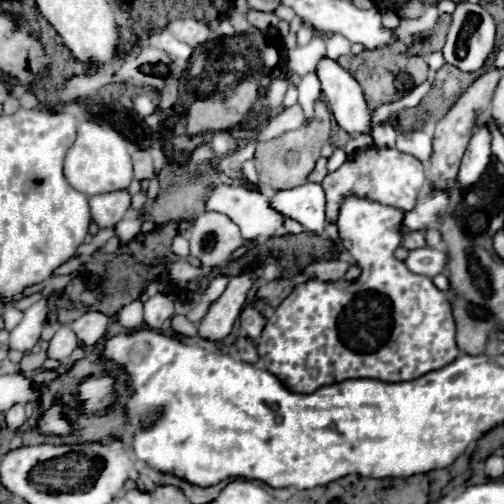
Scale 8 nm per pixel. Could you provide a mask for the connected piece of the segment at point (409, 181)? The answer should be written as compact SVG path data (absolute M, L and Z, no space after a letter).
M369 146L363 152L347 156L345 164L339 170L327 174L325 180L321 182L321 186L327 194L327 220L329 222L337 220L339 202L347 194L357 194L357 196L409 212L415 208L415 202L425 186L425 168L423 168L423 162L419 162L415 156L405 154L397 148Z

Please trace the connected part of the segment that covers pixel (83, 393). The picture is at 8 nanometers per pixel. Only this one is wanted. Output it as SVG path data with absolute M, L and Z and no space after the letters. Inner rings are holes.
M89 376L77 384L77 398L83 400L83 410L97 414L115 402L111 376Z

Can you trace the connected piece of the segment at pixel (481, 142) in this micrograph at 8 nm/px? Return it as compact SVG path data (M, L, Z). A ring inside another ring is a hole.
M487 124L477 126L471 140L469 140L467 152L461 160L461 168L457 174L459 188L473 186L481 178L481 174L487 170L491 156L493 156L493 152L491 152L491 130Z

